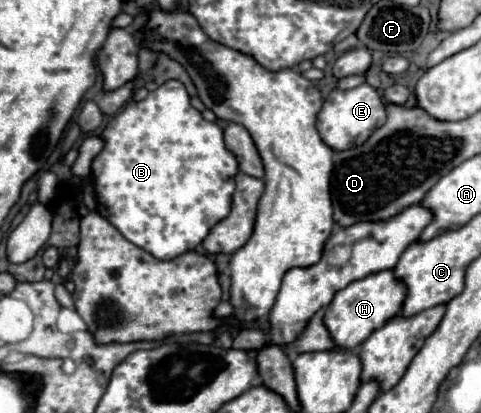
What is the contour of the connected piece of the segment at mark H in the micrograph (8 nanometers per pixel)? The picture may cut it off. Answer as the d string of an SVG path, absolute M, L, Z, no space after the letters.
M393 270L377 272L363 280L355 280L353 284L349 284L341 292L337 292L337 296L325 308L323 324L337 348L353 350L363 340L367 340L371 336L371 332L379 330L385 322L395 318L401 312L403 300L405 300L405 284L401 284L393 276Z

